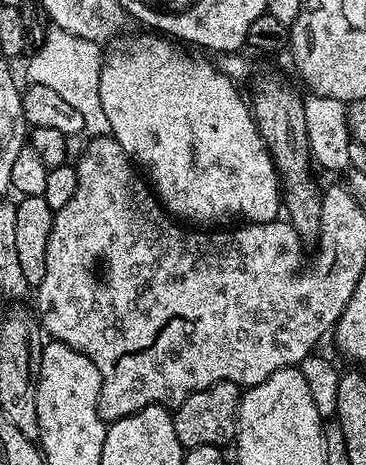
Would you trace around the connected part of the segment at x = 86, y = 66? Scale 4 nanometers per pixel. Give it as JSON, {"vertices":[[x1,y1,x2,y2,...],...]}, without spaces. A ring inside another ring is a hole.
{"vertices":[[49,26,44,38,39,40,36,52,28,59,29,84,46,85,46,89,54,89,62,101,66,101,78,113,82,113,87,134,92,137,104,137,109,134,106,113,102,113,102,97,98,97,98,81,100,80,100,64,102,47,99,43,91,43,82,37,74,37,74,33,66,33,66,29]]}

